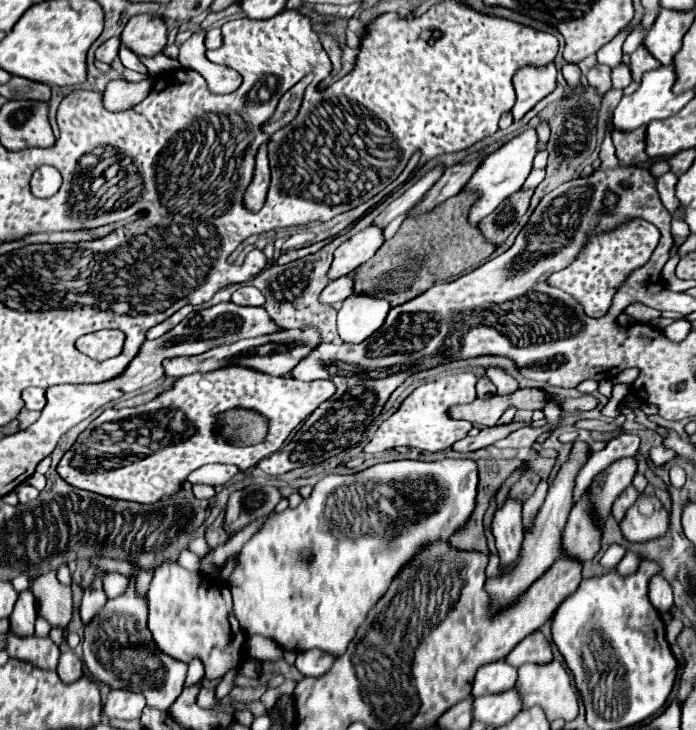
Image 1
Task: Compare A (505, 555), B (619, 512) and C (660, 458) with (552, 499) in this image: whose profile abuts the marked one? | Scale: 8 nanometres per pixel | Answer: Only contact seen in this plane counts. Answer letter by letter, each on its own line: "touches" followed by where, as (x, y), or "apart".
A: touches (520, 550)
B: apart
C: apart

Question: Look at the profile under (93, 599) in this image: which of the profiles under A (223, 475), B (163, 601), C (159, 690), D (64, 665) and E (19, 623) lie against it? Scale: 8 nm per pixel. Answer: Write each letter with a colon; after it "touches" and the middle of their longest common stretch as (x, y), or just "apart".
A: apart
B: apart
C: touches (96, 611)
D: apart
E: apart

